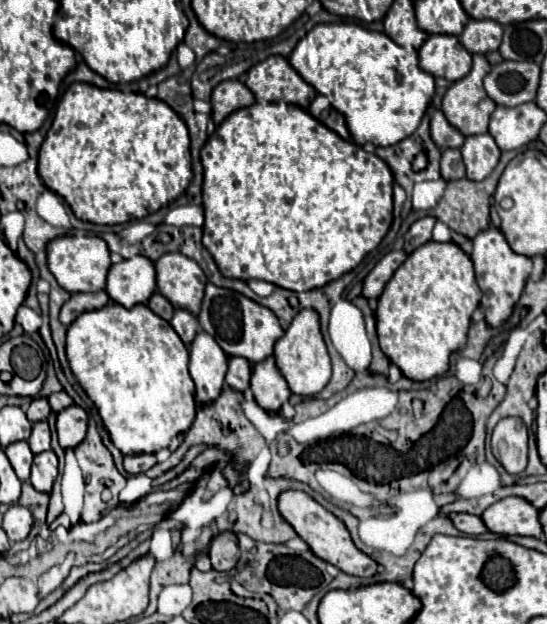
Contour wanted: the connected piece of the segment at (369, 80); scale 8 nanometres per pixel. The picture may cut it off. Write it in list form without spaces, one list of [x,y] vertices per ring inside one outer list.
[[[318,24],[314,26],[290,54],[292,68],[308,82],[318,94],[322,94],[334,110],[338,110],[348,126],[348,132],[356,144],[392,146],[408,138],[420,124],[430,98],[434,94],[434,76],[418,66],[418,54],[414,48],[404,50],[394,44],[386,34],[364,30],[358,24]]]

